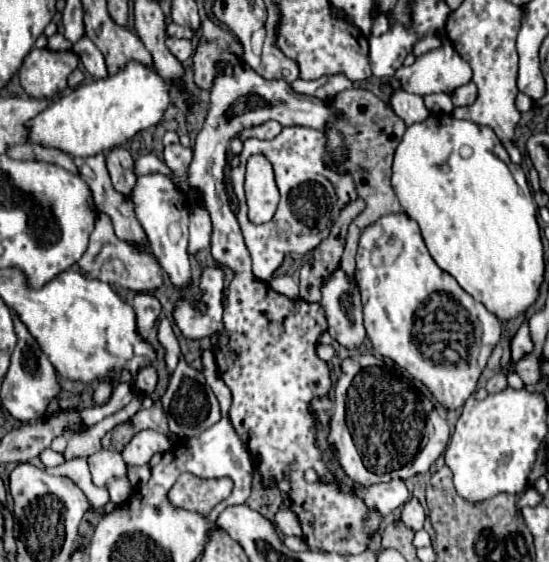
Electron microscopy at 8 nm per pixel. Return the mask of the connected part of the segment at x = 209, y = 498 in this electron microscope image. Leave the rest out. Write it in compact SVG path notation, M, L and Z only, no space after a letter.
M182 474L176 486L170 490L168 498L174 506L208 514L218 502L222 502L232 490L230 478L220 480L200 480L192 474Z

